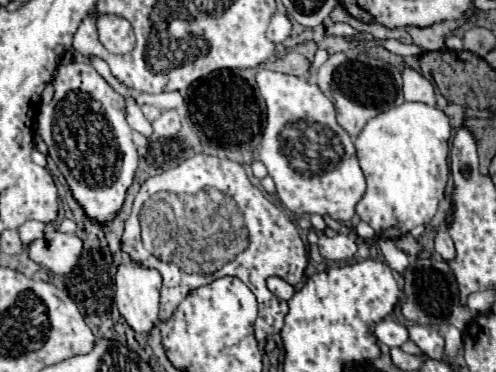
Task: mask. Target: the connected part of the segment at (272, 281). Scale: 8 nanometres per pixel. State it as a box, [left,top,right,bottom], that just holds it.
[268,276,294,300]

